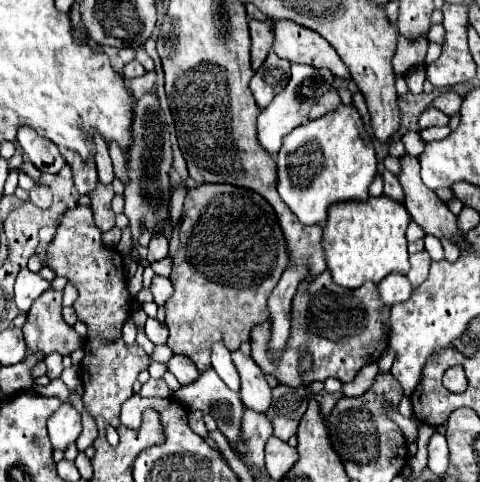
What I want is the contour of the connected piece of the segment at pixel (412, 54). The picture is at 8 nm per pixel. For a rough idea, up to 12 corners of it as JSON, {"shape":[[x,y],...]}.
{"shape":[[399,35],[393,69],[405,75],[425,63],[427,37]]}

